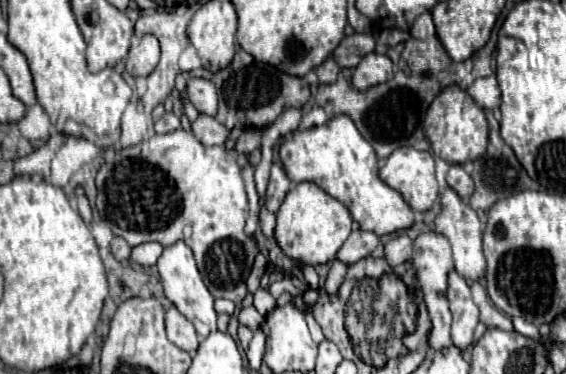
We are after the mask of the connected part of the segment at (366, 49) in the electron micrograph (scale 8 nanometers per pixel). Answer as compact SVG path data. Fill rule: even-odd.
M354 33L354 35L344 37L340 41L340 45L336 47L336 51L334 51L332 57L336 59L336 63L342 69L344 67L354 69L362 61L364 55L368 55L368 53L374 51L374 47L376 47L376 41L374 41L372 35L368 35L368 33Z

